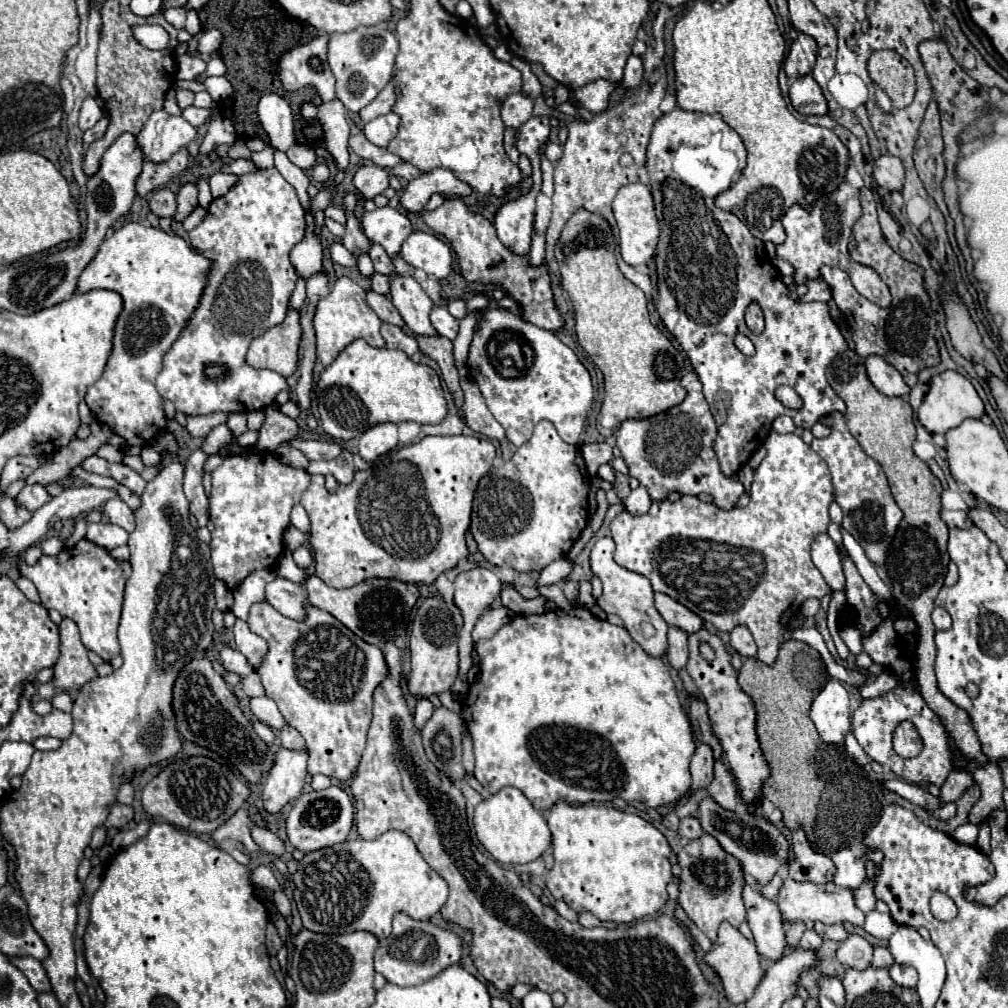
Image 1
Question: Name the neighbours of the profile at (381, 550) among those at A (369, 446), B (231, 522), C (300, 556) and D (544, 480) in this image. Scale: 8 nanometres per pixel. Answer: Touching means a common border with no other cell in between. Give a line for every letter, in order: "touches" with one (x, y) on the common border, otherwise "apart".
A: touches (385, 453)
B: touches (305, 489)
C: touches (311, 552)
D: touches (474, 494)

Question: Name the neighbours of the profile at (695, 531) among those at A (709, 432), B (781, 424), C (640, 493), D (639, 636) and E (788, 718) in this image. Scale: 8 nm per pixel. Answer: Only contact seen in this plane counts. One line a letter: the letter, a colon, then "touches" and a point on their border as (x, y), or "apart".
A: touches (719, 506)
B: touches (784, 433)
C: touches (639, 514)
D: touches (627, 568)
E: touches (774, 660)

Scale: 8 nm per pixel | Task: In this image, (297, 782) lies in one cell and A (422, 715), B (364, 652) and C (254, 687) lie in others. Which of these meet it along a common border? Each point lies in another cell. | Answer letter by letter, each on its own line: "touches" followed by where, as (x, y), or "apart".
A: apart
B: touches (306, 763)
C: apart

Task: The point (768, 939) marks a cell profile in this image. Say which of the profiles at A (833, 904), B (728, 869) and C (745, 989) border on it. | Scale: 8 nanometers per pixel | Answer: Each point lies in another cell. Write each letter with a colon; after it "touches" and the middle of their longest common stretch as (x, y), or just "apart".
A: touches (779, 912)
B: touches (743, 902)
C: touches (757, 950)

